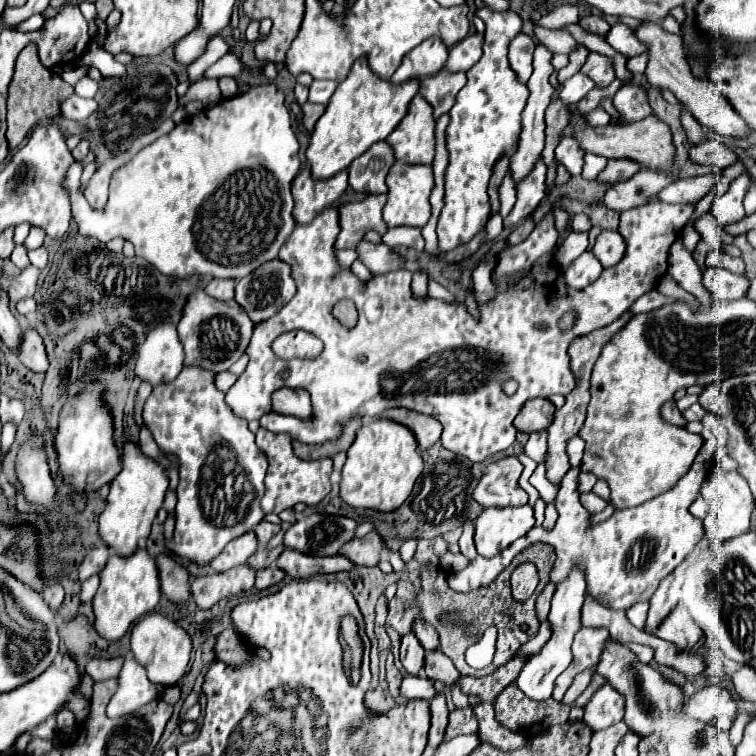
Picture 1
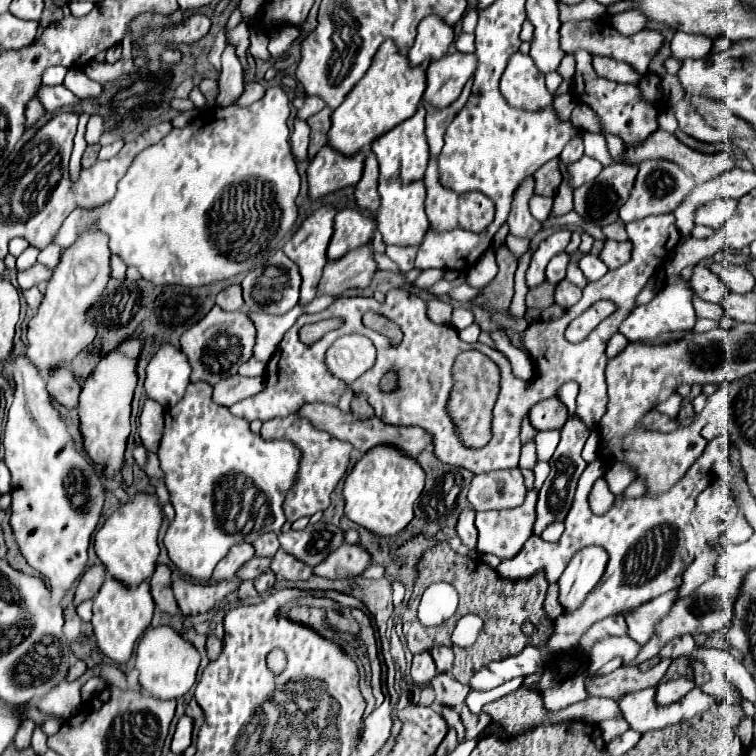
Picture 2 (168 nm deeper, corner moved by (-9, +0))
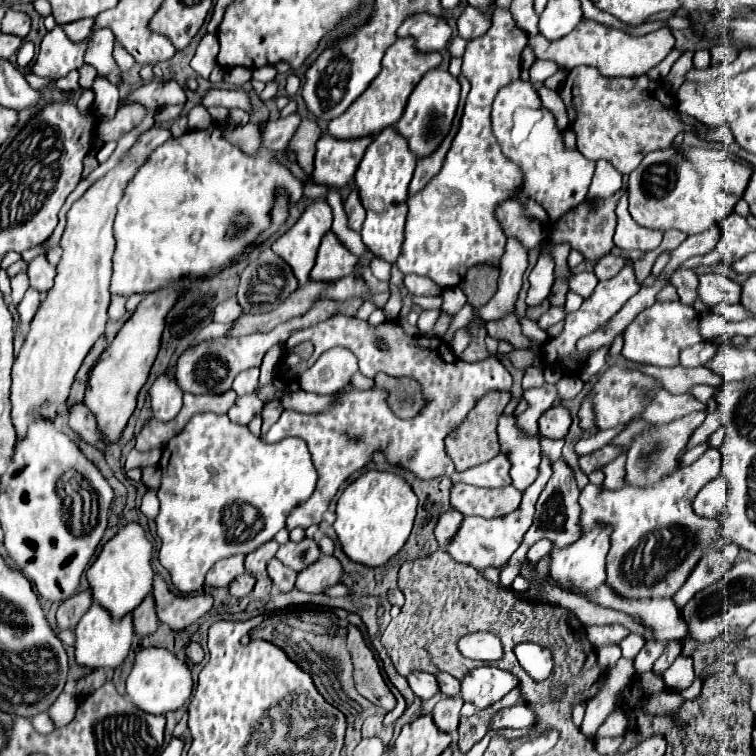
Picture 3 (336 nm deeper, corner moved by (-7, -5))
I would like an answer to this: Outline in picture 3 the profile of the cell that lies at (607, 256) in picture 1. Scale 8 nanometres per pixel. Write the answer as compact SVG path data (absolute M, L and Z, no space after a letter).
M607 254L603 256L597 264L595 264L595 276L599 280L607 280L609 276L615 276L623 266L625 266L625 258L623 256L613 256L613 254Z

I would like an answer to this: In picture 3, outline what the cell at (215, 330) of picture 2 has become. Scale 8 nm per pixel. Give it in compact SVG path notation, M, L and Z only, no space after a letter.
M351 298L351 300L345 300L345 302L335 302L335 300L321 300L319 304L315 304L305 316L301 318L295 318L295 320L287 320L283 324L279 324L277 328L273 328L271 332L263 332L263 334L247 334L247 336L241 336L241 338L231 338L231 336L225 336L225 338L209 338L209 340L203 340L195 346L189 346L177 360L175 364L175 378L181 386L183 392L191 392L191 394L223 394L231 388L233 384L233 378L241 372L241 370L247 370L251 366L261 366L261 360L265 356L265 352L277 344L277 342L285 342L287 336L293 332L293 330L299 330L299 328L307 328L311 324L317 324L319 320L327 320L327 316L333 316L333 314L349 314L349 316L355 316L355 310L359 308L361 300L359 298Z

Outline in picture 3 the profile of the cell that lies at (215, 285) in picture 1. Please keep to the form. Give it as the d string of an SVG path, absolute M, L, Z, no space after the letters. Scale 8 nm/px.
M229 298L229 300L221 302L221 304L217 304L215 314L213 314L213 320L215 320L215 322L233 322L233 320L237 320L241 314L243 314L243 310L239 308L237 300L235 300L235 298Z

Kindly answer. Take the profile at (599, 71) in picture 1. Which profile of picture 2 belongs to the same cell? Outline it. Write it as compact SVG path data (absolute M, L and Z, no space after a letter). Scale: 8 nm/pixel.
M577 51L575 61L577 61L577 67L575 67L575 75L571 81L571 97L575 99L575 103L587 105L595 111L595 115L599 117L603 135L609 135L609 133L617 135L623 139L625 147L637 147L653 131L659 129L657 115L665 109L663 101L649 103L641 97L639 87L629 87L629 85L621 85L621 83L607 81L607 79L599 77L591 65L591 55L587 51Z

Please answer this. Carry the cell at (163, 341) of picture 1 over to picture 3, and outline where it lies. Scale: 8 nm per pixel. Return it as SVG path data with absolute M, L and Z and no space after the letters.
M161 374L153 382L149 396L153 406L153 418L161 422L173 420L183 406L183 390L179 388L175 376L169 376L169 374Z

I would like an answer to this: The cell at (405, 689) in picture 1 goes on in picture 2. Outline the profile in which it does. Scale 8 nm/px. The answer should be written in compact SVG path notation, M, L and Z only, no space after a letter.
M441 707L441 715L443 715L443 719L447 721L447 725L457 731L457 739L459 739L459 743L461 743L461 741L465 739L465 727L463 727L463 723L461 723L461 719L459 719L459 713L457 713L455 709L451 709L451 707Z

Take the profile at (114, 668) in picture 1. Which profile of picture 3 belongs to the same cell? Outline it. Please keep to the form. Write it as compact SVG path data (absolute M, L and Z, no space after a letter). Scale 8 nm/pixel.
M63 692L63 694L55 700L55 704L51 706L51 712L49 712L51 718L53 718L53 722L55 722L55 726L59 728L59 726L63 726L63 724L69 724L71 718L75 716L75 712L77 712L77 706L79 706L77 696Z

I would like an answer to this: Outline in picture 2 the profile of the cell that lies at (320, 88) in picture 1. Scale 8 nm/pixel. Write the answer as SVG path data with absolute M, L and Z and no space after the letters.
M307 97L305 99L305 105L297 111L297 119L309 119L311 115L315 115L317 111L321 111L325 107L325 103L319 99L319 97Z

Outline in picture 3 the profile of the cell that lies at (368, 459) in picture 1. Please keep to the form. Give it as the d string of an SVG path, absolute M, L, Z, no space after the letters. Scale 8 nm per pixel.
M367 470L353 480L337 500L337 520L333 524L345 554L367 566L381 566L407 542L417 510L417 496L409 482L393 472Z

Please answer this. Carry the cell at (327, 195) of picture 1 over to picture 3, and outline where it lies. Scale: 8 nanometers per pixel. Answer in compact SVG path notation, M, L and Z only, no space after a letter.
M323 134L317 142L315 154L315 170L313 180L315 184L329 186L329 188L343 188L347 186L363 160L363 154L369 146L371 138L357 138L357 140L337 140L329 134Z

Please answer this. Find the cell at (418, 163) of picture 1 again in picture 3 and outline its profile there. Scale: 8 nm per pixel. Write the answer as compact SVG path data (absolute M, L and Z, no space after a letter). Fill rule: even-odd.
M389 126L383 132L379 132L373 142L369 144L355 176L355 184L361 192L363 206L367 210L367 218L363 222L363 242L365 246L381 258L387 258L391 264L401 254L403 246L403 230L407 220L407 196L409 196L409 182L415 172L415 152L411 152L407 140L397 132L397 128ZM381 244L381 246L375 246Z

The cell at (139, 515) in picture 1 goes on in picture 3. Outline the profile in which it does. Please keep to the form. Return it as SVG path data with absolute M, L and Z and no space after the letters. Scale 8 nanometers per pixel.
M129 522L127 526L119 528L119 532L107 544L103 544L97 560L87 570L87 580L93 590L93 600L103 608L107 608L115 618L121 618L127 612L135 610L143 602L143 598L151 592L151 582L153 582L151 558L153 558L153 546L147 540L147 534L141 528L141 524Z

